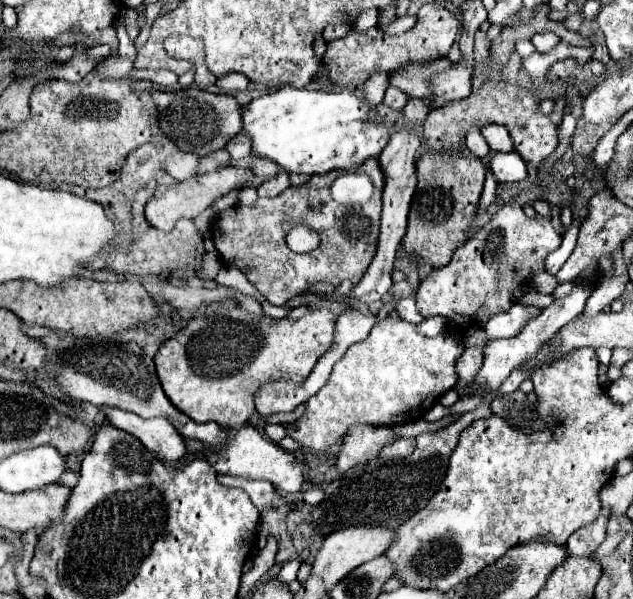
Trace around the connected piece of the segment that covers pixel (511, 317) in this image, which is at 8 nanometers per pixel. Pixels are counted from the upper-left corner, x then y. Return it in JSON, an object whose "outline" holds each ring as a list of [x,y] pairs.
{"outline":[[[513,304],[509,312],[497,314],[493,316],[487,324],[485,324],[485,332],[489,336],[489,340],[493,338],[509,338],[509,336],[517,336],[519,330],[533,320],[535,316],[541,314],[539,306],[525,306],[525,304]]]}

